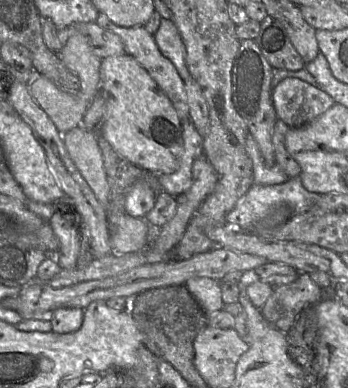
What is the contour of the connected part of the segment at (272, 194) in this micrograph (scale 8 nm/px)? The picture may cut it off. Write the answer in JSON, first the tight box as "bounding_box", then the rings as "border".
{"bounding_box":[226,175,322,229],"border":[[[300,175],[278,185],[253,184],[235,207],[226,215],[226,224],[237,229],[250,229],[251,220],[263,216],[270,206],[287,204],[293,214],[303,214],[320,199],[322,194],[307,191]]]}

